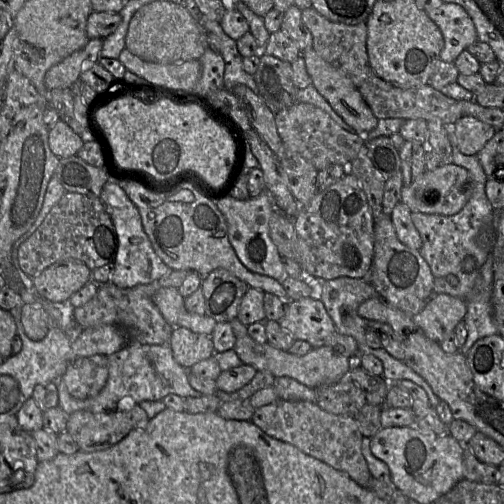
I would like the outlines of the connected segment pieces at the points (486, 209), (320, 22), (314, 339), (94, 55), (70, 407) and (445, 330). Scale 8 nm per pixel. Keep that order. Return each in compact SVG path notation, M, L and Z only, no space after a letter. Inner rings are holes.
M451 145L451 147L452 164L463 167L472 176L474 190L470 199L461 211L452 216L413 212L411 218L422 239L419 252L428 263L433 277L446 278L448 274L453 274L459 280L461 279L459 270L462 270L465 258L473 257L477 265L481 267L484 264L482 257L486 256L484 249L487 249L485 251L489 251L489 253L492 251L495 242L494 209L485 193L487 177L479 162L478 155L464 155L457 145ZM484 234L485 236L482 237Z
M312 6L310 8L307 8L303 11L301 11L301 18L304 23L304 25L307 27L307 29L310 31L312 35L312 42L313 42L313 49L315 52L324 60L326 61L329 65L334 67L335 69L339 70L341 73L343 73L345 76L347 76L354 86L357 88L359 93L361 94L362 98L366 102L366 104L370 107L372 113L374 116L379 120L379 119L389 119L389 118L396 118L396 119L402 119L402 120L408 120L408 119L422 119L425 121L431 120L431 119L440 119L440 121L445 125L445 126L453 126L456 121L462 117L462 113L460 111L460 103L459 101L465 101L465 100L455 100L450 97L445 96L442 92L434 89L429 83L420 87L416 88L400 88L396 87L383 79L379 78L376 73L373 71L373 69L370 66L369 63L369 58L368 58L368 53L367 53L367 27L365 23L359 23L359 24L344 24L340 22L334 22L326 17L322 16L320 13L318 13Z
M313 297L292 301L278 323L294 340L306 341L312 348L324 346L326 338L337 331L323 302Z
M90 39L85 47L52 66L45 75L48 91L71 88L82 72L99 62L103 39Z
M129 342L121 350L108 355L108 379L104 388L89 399L72 397L60 378L57 382L58 407L67 415L78 410L92 413L113 411L123 405L133 405L142 401L159 401L169 394L181 398L201 397L203 394L193 389L188 382L188 370L180 366L174 359L170 346L150 345Z
M438 293L421 312L413 316L413 321L428 338L441 343L450 333L454 332L459 322L464 321L466 313L467 304L464 300L449 294Z

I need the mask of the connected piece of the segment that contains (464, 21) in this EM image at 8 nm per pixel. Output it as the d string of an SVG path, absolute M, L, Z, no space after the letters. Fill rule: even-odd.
M443 2L425 12L442 33L444 46L440 52L441 60L454 63L462 51L478 41L475 25L460 5Z

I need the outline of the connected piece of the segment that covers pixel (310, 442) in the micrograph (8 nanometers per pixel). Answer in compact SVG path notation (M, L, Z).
M277 399L255 409L251 422L267 435L292 444L305 454L346 472L360 486L368 486L372 476L362 454L363 435L355 417L326 412L312 401Z

